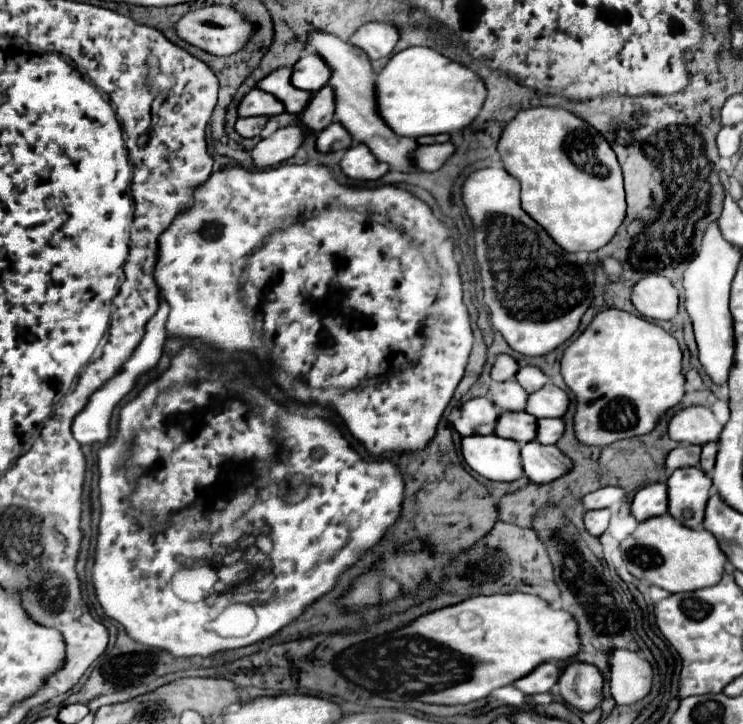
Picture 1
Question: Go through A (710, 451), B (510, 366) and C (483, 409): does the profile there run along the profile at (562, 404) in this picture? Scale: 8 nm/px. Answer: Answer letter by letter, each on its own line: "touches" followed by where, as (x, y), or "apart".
A: apart
B: apart
C: apart

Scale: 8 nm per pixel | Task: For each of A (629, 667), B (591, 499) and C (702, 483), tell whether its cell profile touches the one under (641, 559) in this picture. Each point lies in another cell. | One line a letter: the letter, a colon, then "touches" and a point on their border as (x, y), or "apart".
A: apart
B: apart
C: touches (679, 521)

